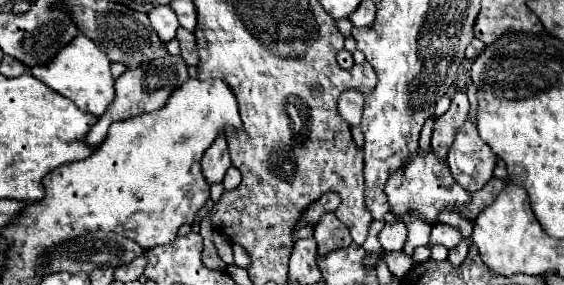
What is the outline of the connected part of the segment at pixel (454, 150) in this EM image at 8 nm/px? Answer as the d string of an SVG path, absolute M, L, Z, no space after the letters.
M470 85L466 95L470 102L470 115L466 123L458 129L450 149L448 149L448 167L454 179L468 191L482 189L490 179L498 163L498 157L492 149L480 139L476 129L476 111L478 111L478 89Z

